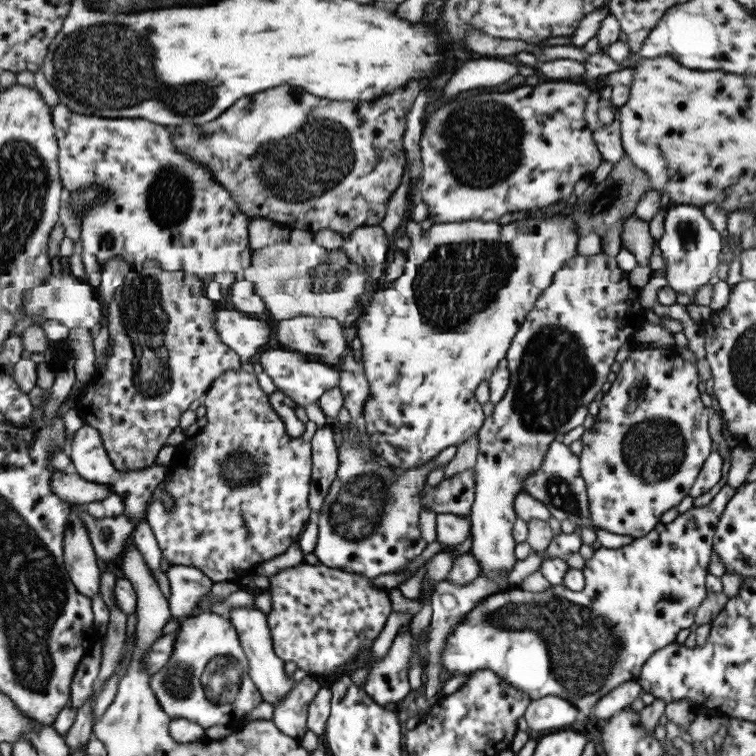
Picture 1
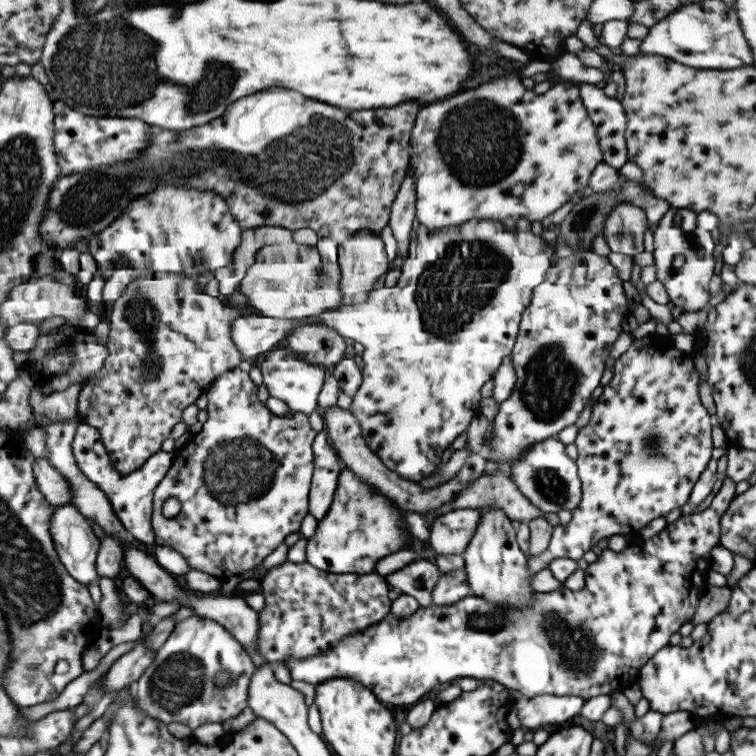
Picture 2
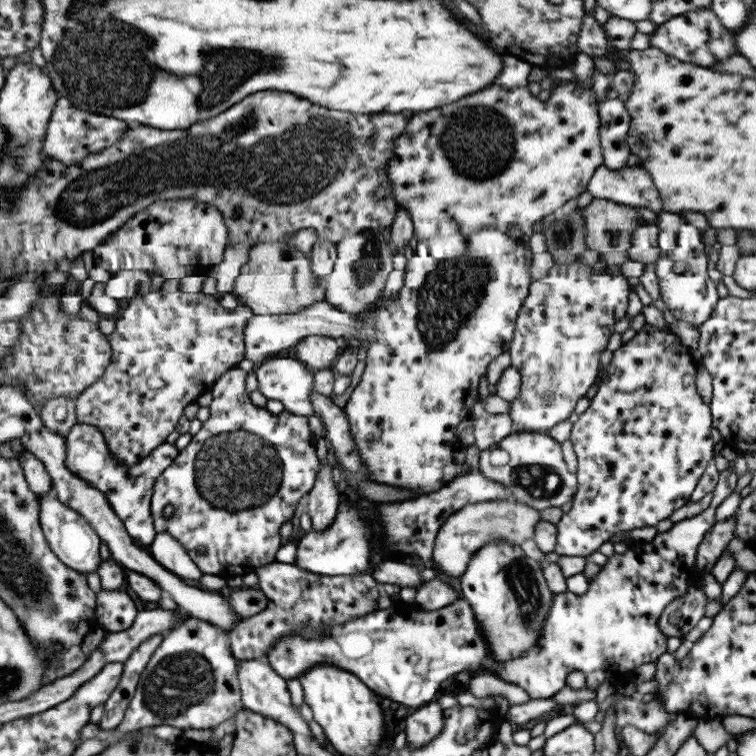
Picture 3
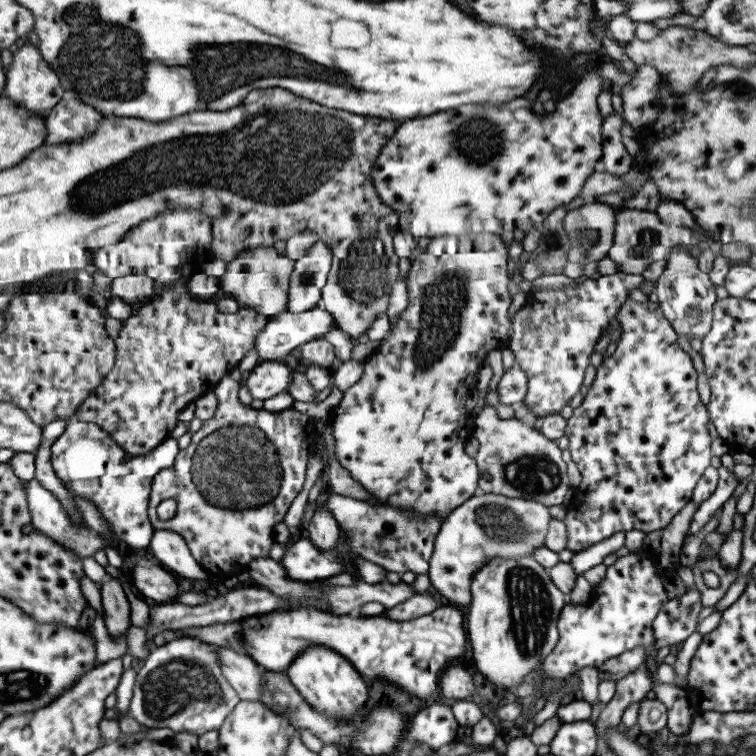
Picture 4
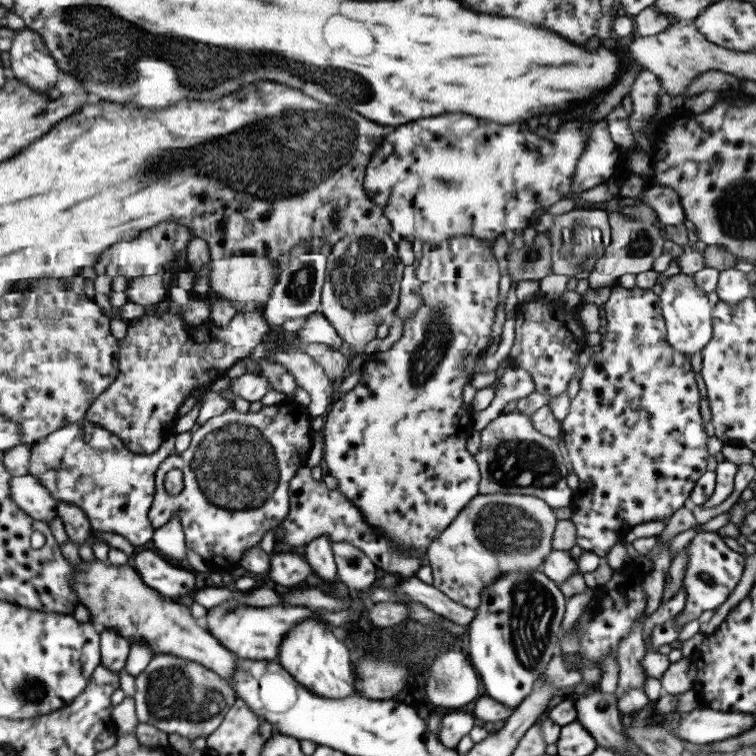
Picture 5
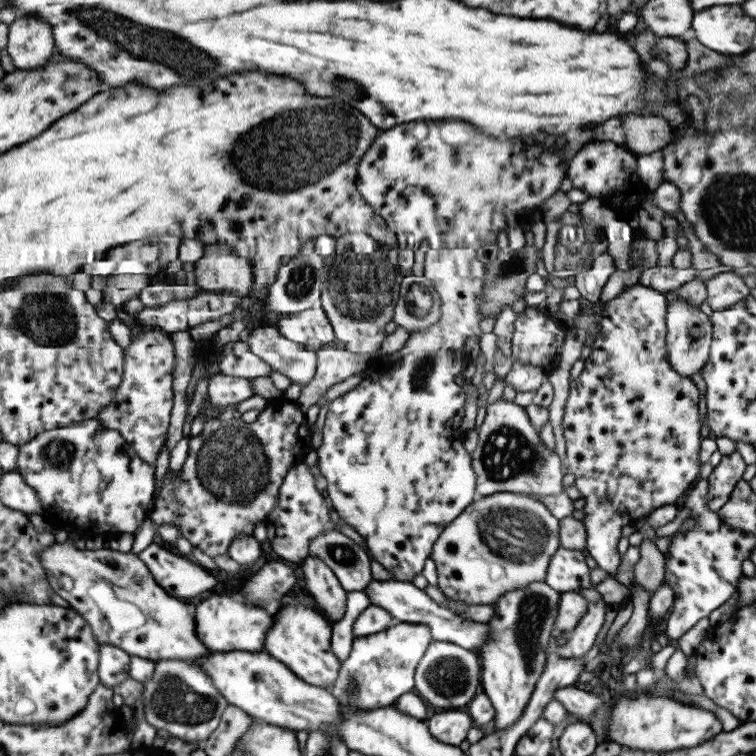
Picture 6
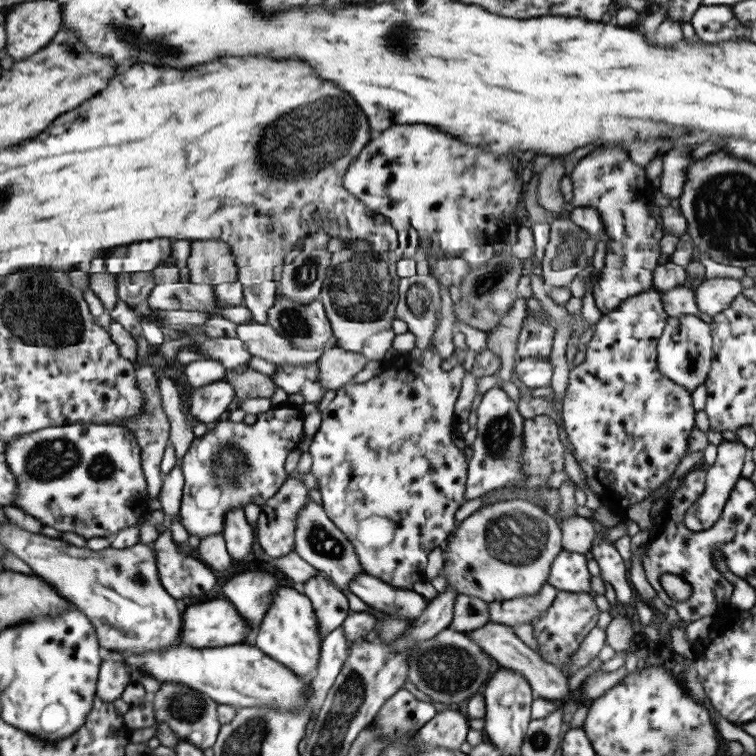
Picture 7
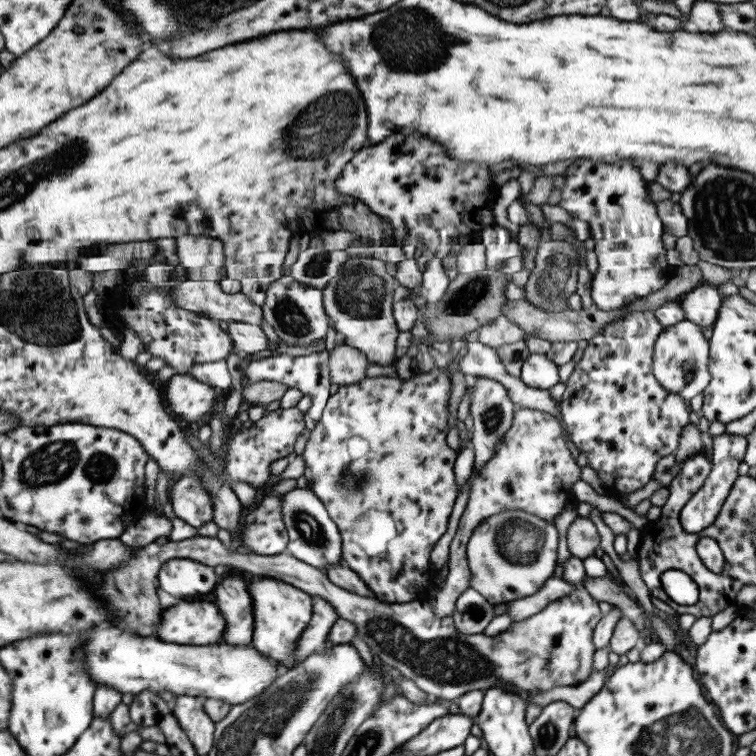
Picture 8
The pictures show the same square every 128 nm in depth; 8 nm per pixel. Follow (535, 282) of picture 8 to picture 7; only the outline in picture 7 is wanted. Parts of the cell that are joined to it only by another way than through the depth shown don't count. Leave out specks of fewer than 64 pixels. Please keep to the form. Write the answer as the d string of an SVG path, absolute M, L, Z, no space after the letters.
M566 217L555 219L549 226L549 238L540 261L540 276L546 289L567 287L592 257L595 241Z

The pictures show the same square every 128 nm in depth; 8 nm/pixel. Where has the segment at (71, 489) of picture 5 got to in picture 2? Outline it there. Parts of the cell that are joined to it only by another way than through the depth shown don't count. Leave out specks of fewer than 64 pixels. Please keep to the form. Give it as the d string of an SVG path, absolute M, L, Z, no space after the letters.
M78 424L70 447L78 469L87 480L96 484L96 487L105 493L114 515L119 519L123 528L136 541L148 545L153 544L154 536L150 523L152 494L157 483L170 467L172 453L161 449L156 450L136 471L124 475L113 468L108 452L102 445L97 428L93 428L88 424Z

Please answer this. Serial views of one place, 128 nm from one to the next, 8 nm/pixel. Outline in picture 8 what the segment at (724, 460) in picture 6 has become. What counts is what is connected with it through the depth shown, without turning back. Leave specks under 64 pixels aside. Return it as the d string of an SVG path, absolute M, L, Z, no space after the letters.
M724 432L712 437L711 460L708 475L689 500L678 512L680 527L688 533L696 533L707 528L717 516L723 501L726 499L737 475L737 466L743 460L746 449L746 438Z

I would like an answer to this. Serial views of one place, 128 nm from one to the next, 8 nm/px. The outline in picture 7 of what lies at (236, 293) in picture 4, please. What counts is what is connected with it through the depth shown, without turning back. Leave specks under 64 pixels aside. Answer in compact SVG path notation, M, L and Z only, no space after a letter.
M218 240L190 241L190 251L186 258L191 282L223 284L237 281L237 269L233 255L226 242Z

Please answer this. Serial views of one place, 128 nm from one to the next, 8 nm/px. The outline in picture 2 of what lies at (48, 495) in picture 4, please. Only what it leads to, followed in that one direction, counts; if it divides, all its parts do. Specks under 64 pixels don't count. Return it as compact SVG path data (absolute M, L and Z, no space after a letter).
M71 504L56 506L49 517L49 534L59 562L75 582L79 582L83 586L87 586L89 582L96 582L95 560L98 536L94 533L88 519Z

